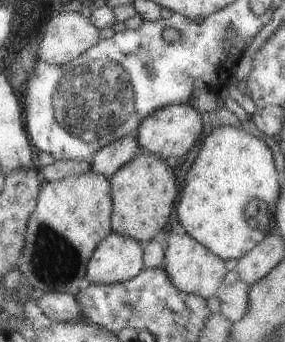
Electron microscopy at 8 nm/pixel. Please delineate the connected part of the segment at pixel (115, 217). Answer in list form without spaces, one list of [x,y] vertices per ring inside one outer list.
[[[140,147],[136,155],[126,165],[123,165],[109,179],[112,200],[111,226],[114,232],[131,237],[145,245],[152,238],[160,238],[169,228],[168,221],[175,209],[176,198],[179,197],[178,185],[174,173],[174,163],[171,160],[144,152]]]

